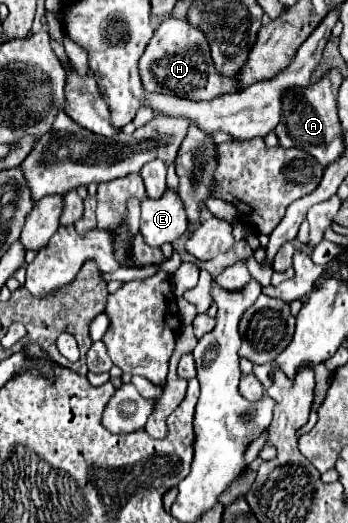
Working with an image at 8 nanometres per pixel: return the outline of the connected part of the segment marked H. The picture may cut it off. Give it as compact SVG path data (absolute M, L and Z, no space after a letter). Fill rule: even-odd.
M166 17L158 29L154 31L152 41L148 43L146 51L142 53L138 61L140 77L146 87L146 91L154 93L168 93L178 95L186 99L214 99L224 93L238 91L238 83L232 79L216 73L214 63L210 59L210 47L206 37L200 29L194 29L188 25L186 19Z

